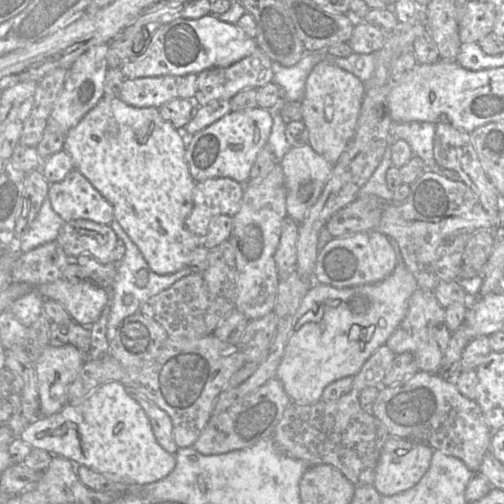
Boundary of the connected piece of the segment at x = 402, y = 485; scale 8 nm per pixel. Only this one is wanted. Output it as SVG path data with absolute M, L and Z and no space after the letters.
M389 436L378 458L373 486L381 496L412 488L428 471L432 456L427 443Z

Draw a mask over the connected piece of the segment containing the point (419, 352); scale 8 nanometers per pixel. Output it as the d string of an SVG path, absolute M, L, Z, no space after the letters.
M418 288L409 298L405 317L385 345L396 355L404 352L412 353L420 371L438 374L452 335L445 317L445 309L439 304L434 293Z

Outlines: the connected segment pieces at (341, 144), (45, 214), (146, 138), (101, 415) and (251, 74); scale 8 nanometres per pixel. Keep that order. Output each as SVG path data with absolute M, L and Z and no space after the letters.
M329 60L315 65L306 80L302 98L302 121L308 129L313 150L335 165L352 140L359 119L366 85L359 78Z
M47 197L27 234L20 240L20 252L29 252L41 245L55 241L65 222L53 210Z
M103 97L68 131L63 149L71 156L75 170L85 176L112 205L114 219L138 247L151 271L169 275L188 266L190 254L202 240L187 226L196 182L185 160L186 139L172 124L162 119L158 108L135 108L119 97Z
M118 382L104 383L78 405L66 404L60 412L40 417L19 438L33 449L62 456L75 465L86 466L111 481L129 486L159 481L176 466L175 456L157 442L141 406Z
M257 48L250 56L229 67L215 67L197 74L195 105L203 106L217 99L230 100L245 89L262 87L274 80L272 60Z

